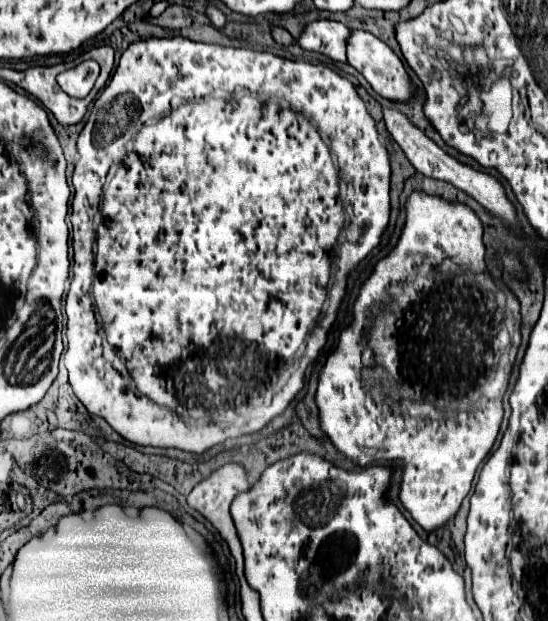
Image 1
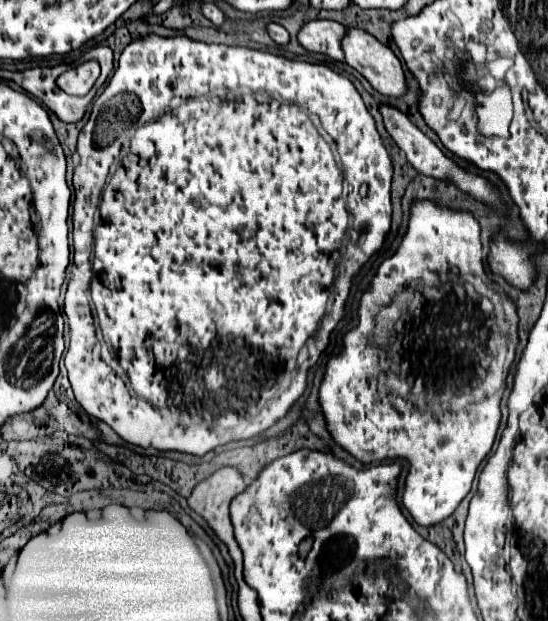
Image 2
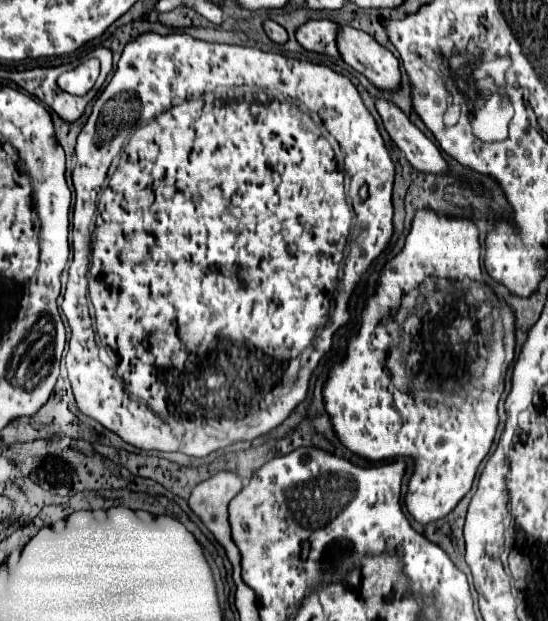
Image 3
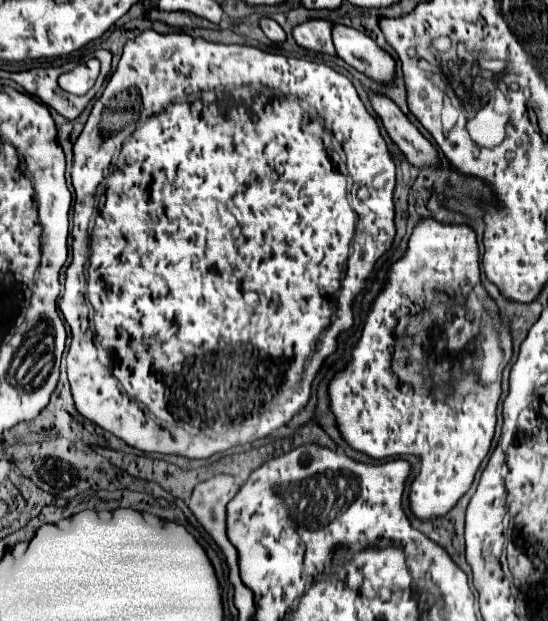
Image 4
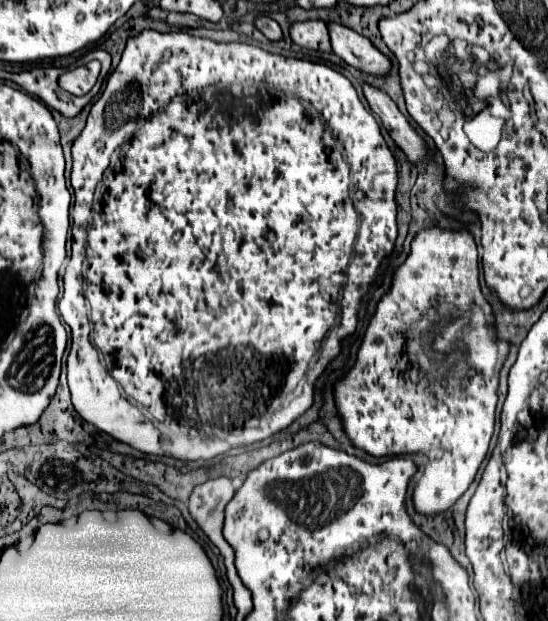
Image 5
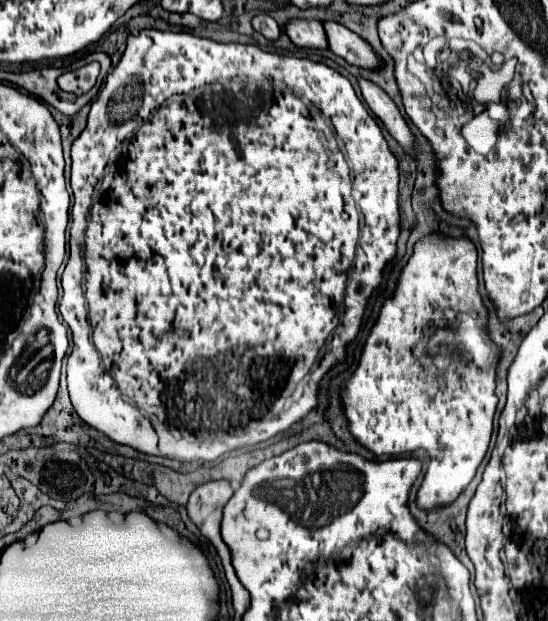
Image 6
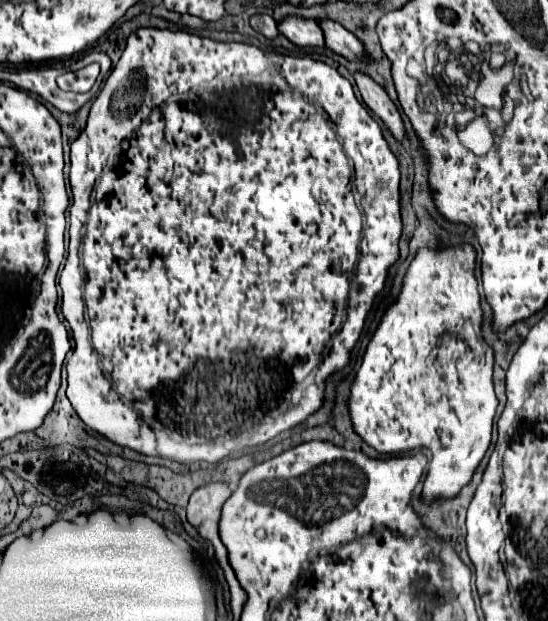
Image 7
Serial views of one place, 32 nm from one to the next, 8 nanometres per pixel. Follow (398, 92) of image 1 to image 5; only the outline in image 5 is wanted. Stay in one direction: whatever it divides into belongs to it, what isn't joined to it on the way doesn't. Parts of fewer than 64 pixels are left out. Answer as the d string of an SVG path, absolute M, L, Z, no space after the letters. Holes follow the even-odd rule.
M330 22L328 34L334 54L340 56L346 64L374 76L384 76L390 70L390 60L382 52L378 52L368 38L360 36L358 32L352 32L344 24Z

